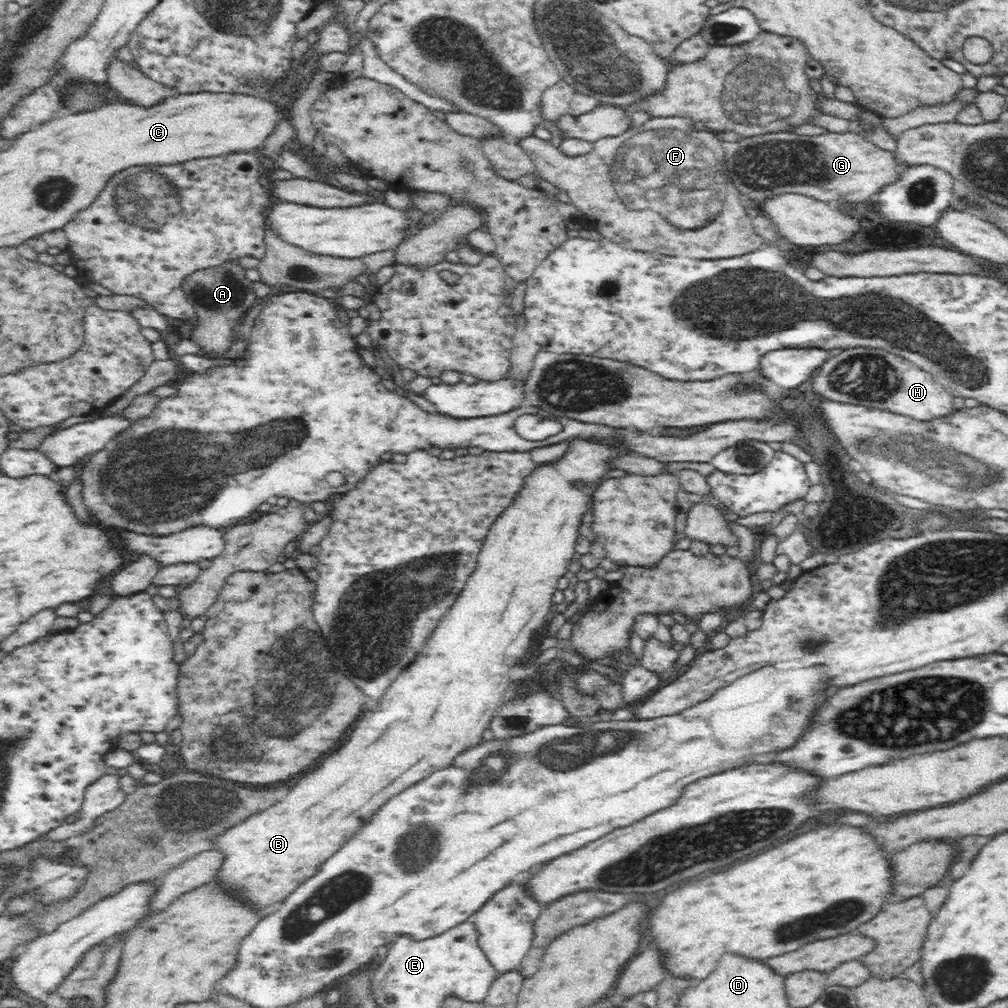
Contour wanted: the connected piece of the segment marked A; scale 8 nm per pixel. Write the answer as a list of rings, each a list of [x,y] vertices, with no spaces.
[[[236,258],[222,260],[222,264],[200,268],[182,278],[179,286],[185,296],[191,301],[197,315],[197,323],[190,332],[189,339],[197,343],[201,349],[198,352],[225,352],[233,345],[232,330],[241,323],[252,308],[252,302],[256,300],[252,289],[253,280],[247,275],[247,270],[240,267]]]

